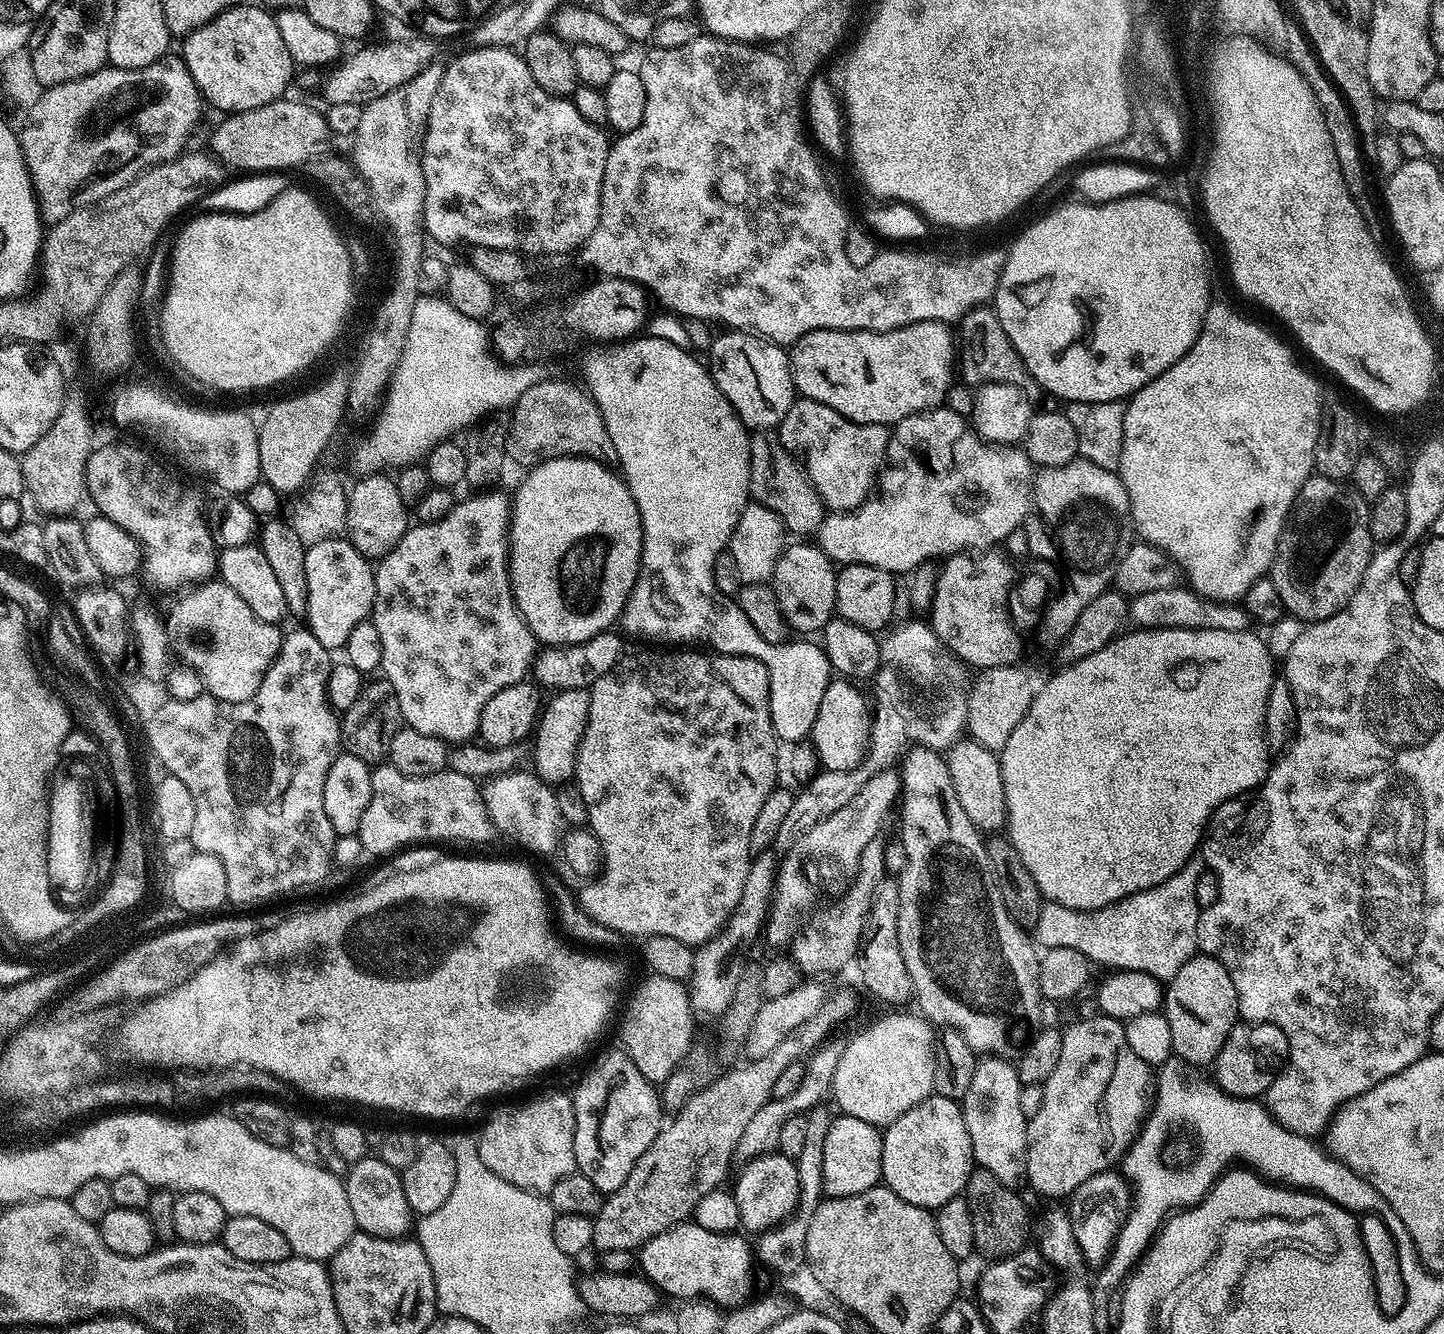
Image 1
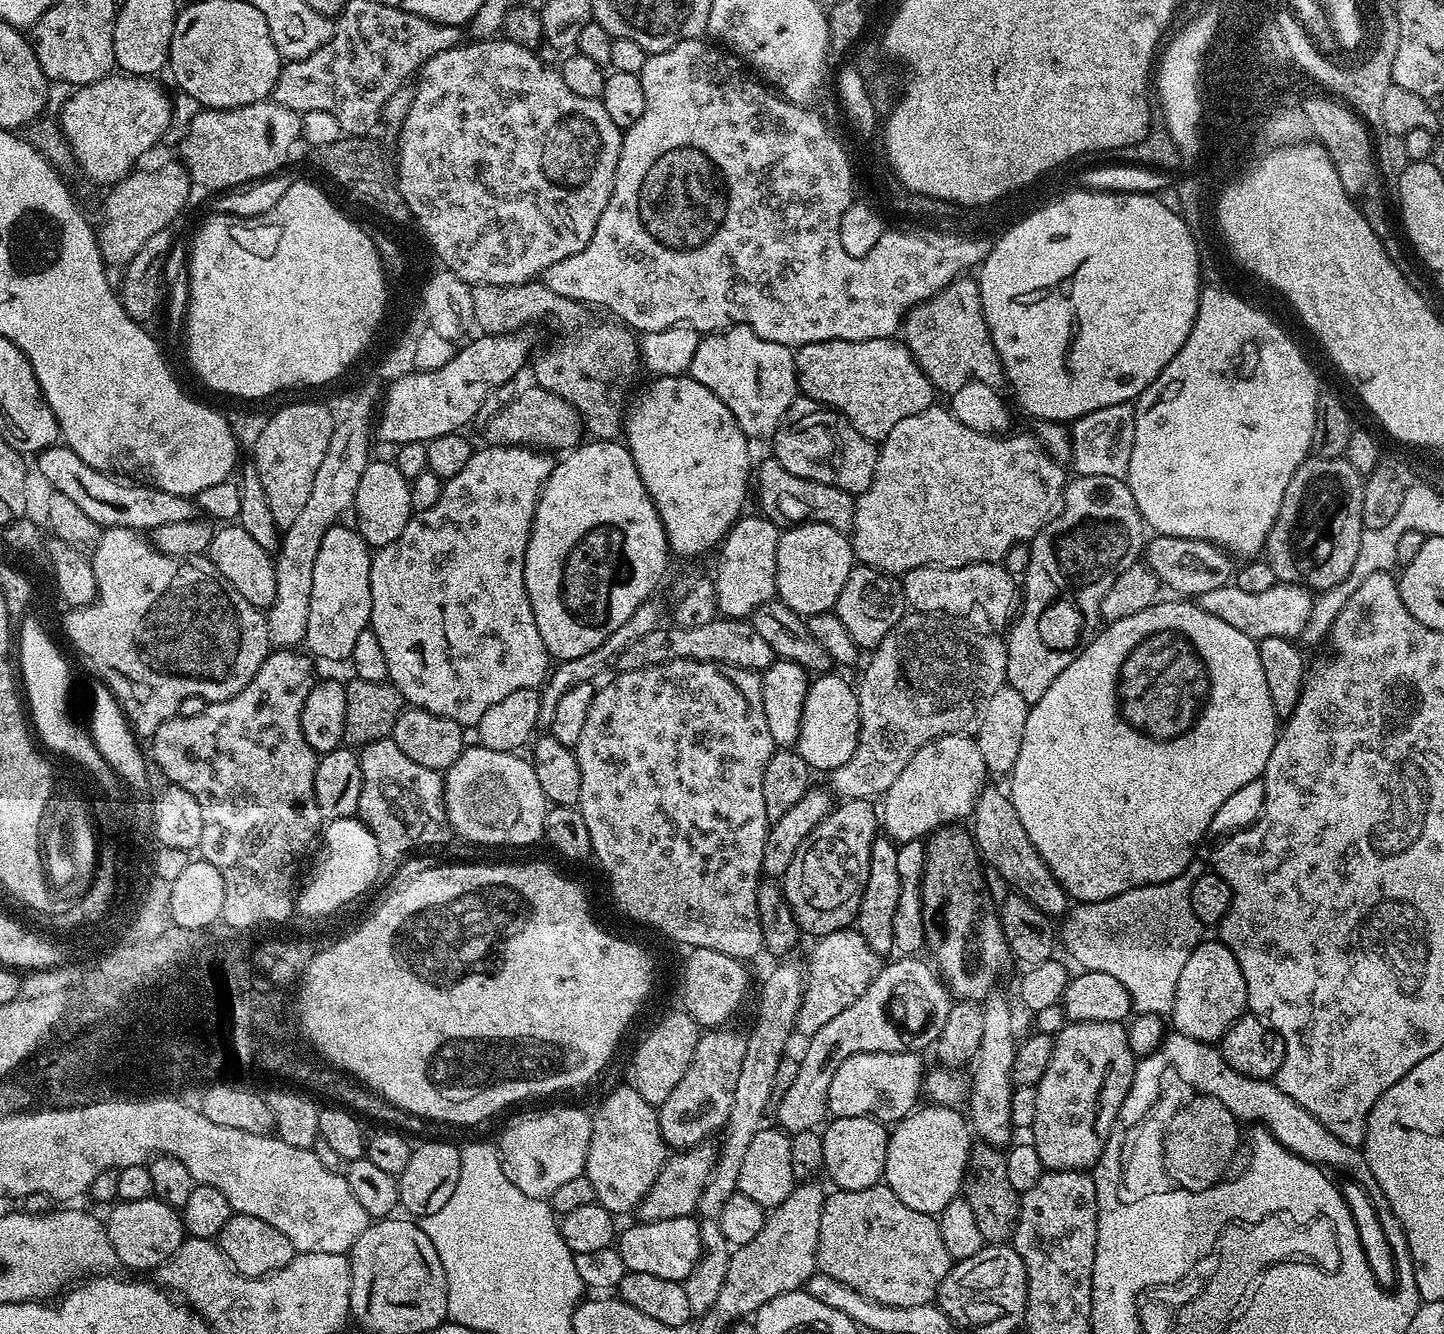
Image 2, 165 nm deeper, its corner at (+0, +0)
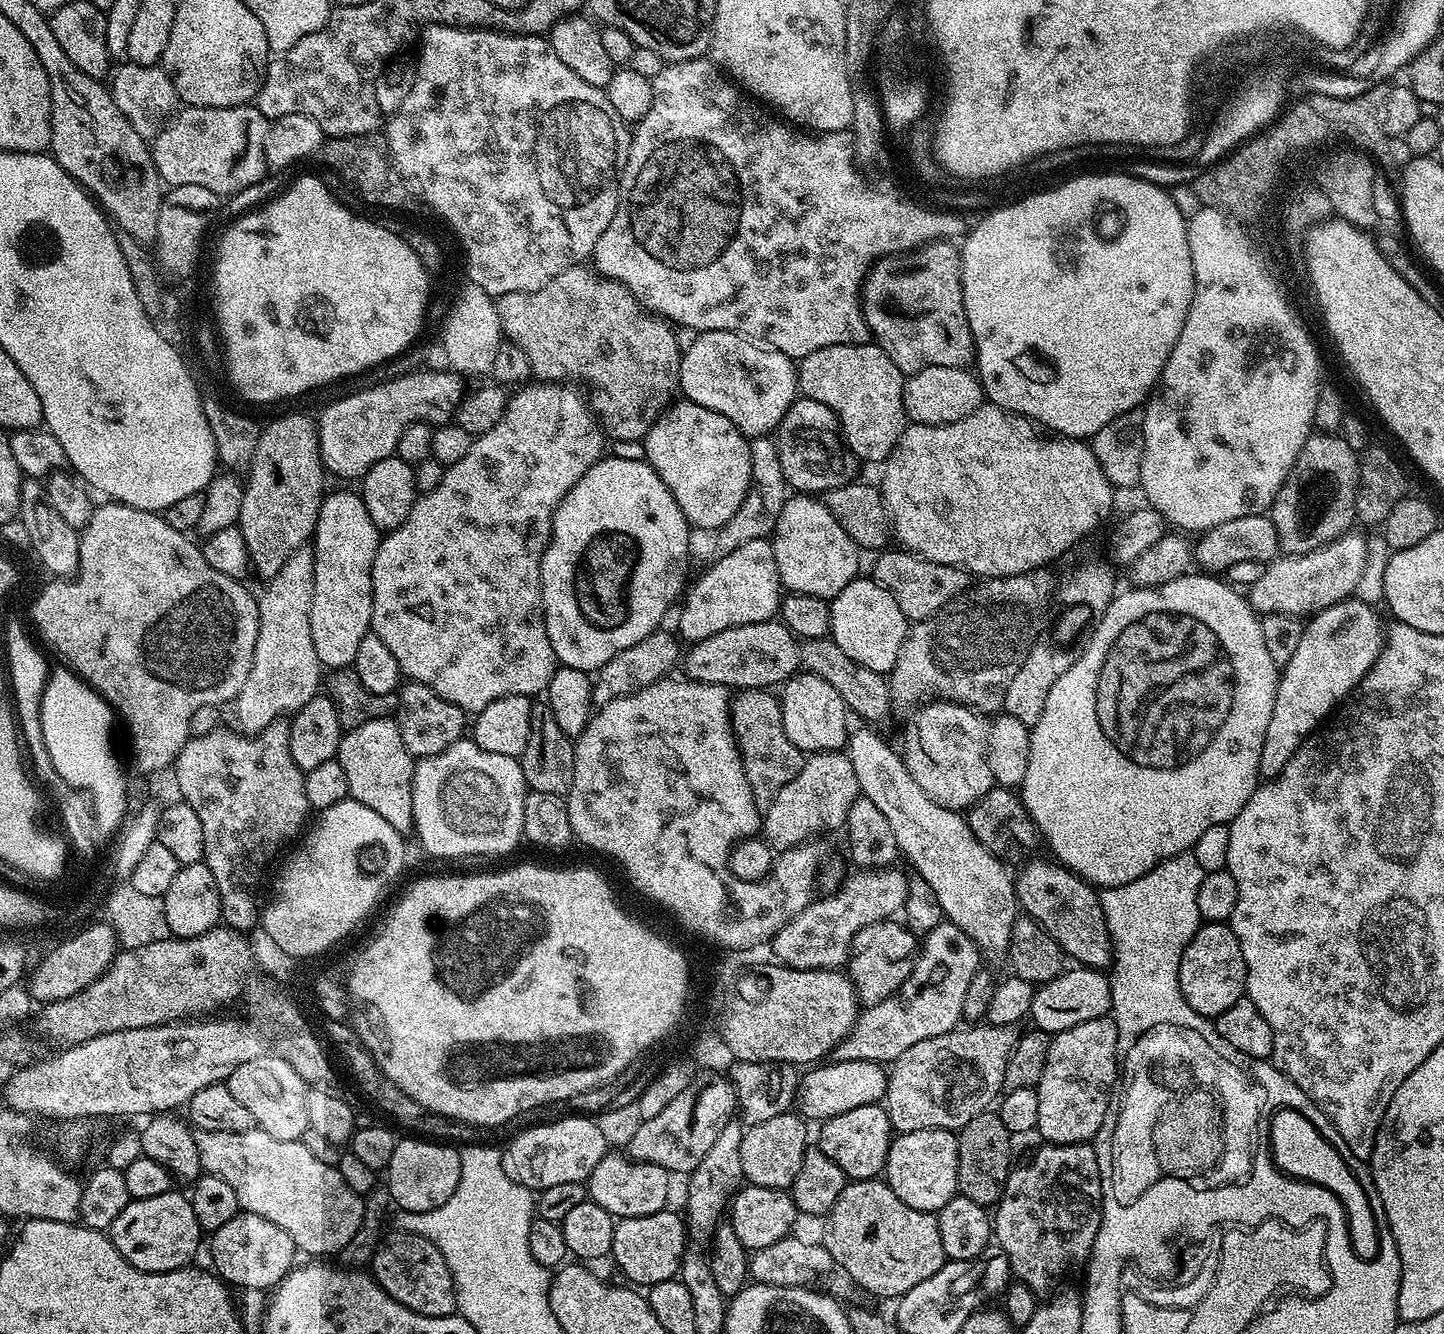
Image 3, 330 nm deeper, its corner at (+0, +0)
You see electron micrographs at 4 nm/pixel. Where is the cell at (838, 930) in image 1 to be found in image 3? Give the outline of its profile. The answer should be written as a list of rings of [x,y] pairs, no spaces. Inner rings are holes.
[[[939,698],[921,703],[913,712],[916,713],[904,728],[902,747],[910,778],[938,806],[953,810],[971,808],[994,786],[987,758],[989,721],[974,708]]]

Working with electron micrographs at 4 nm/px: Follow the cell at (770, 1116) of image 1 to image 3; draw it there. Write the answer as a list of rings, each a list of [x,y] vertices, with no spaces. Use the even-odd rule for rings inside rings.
[[[941,922],[934,926],[927,935],[923,937],[922,947],[919,949],[918,955],[912,962],[912,972],[902,982],[902,986],[892,995],[886,997],[882,1002],[877,1004],[869,1004],[857,1015],[854,1026],[848,1031],[848,1033],[842,1038],[842,1042],[838,1042],[838,1046],[833,1048],[830,1056],[833,1061],[838,1060],[873,1060],[875,1064],[884,1066],[893,1060],[897,1060],[902,1054],[906,1054],[906,1050],[910,1050],[910,1046],[915,1046],[917,1042],[922,1042],[926,1038],[938,1038],[938,1034],[946,1034],[947,1032],[957,1031],[958,1025],[962,1020],[962,998],[966,998],[966,989],[970,987],[970,978],[974,978],[976,972],[981,971],[982,957],[979,951],[976,949],[976,943],[974,943],[970,937],[966,934],[962,934],[962,930],[958,930],[958,926],[947,922]]]

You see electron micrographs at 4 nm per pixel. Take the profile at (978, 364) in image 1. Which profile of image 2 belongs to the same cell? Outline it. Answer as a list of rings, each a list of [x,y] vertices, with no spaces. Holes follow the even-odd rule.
[[[972,278],[956,280],[937,296],[931,296],[919,304],[905,316],[902,325],[903,343],[918,362],[919,368],[928,375],[927,383],[933,389],[940,391],[941,388],[945,394],[960,390],[972,380],[993,386],[1003,385],[1006,380],[1003,363],[996,353],[984,317],[980,285],[975,279],[968,279]]]

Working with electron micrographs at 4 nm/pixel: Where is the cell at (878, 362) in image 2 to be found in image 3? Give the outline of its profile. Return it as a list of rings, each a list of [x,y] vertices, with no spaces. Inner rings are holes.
[[[872,342],[826,346],[798,364],[799,391],[807,399],[822,402],[836,412],[844,442],[860,462],[887,460],[900,441],[906,426],[901,411],[901,385],[905,378]]]

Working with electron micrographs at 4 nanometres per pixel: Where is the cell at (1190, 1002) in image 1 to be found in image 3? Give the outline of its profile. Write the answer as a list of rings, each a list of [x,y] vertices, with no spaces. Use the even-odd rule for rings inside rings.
[[[1201,923],[1186,950],[1182,950],[1178,982],[1190,1010],[1200,1016],[1221,1016],[1223,1012],[1230,1010],[1230,1006],[1234,1006],[1234,1002],[1245,999],[1246,962],[1242,958],[1242,946],[1227,923]]]

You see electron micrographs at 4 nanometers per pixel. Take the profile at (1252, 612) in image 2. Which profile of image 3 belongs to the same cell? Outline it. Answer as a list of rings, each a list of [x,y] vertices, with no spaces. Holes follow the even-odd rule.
[[[1349,530],[1334,542],[1301,556],[1281,555],[1264,565],[1262,578],[1247,589],[1248,603],[1257,614],[1285,612],[1297,618],[1311,618],[1316,613],[1349,599],[1355,593],[1358,578],[1366,566],[1367,539]]]

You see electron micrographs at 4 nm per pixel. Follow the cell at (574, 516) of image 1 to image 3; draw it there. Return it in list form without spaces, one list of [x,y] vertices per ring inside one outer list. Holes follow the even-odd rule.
[[[608,454],[597,464],[590,466],[590,470],[586,470],[586,474],[578,478],[578,482],[574,482],[566,498],[562,498],[556,508],[552,519],[552,537],[548,539],[540,567],[540,589],[544,603],[546,630],[550,638],[550,646],[554,646],[556,659],[563,667],[577,668],[589,674],[595,673],[603,664],[610,662],[614,654],[634,646],[634,642],[642,642],[642,638],[646,638],[663,625],[660,623],[663,622],[664,615],[671,610],[672,603],[674,608],[686,588],[684,579],[688,576],[688,532],[690,533],[688,519],[682,514],[678,502],[674,502],[674,494],[670,494],[666,482],[662,482],[662,478],[658,478],[656,471],[643,459],[627,460],[624,456]]]

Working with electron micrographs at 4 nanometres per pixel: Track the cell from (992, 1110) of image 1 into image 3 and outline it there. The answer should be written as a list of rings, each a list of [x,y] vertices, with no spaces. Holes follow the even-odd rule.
[[[860,726],[849,733],[846,745],[846,754],[854,766],[854,774],[858,774],[858,786],[862,795],[870,798],[882,814],[886,814],[886,822],[890,822],[890,830],[894,830],[894,838],[900,847],[899,855],[904,856],[912,863],[912,872],[924,879],[934,898],[943,912],[943,919],[947,923],[958,926],[962,934],[966,934],[976,943],[976,949],[985,961],[1003,961],[1008,954],[1010,946],[1010,930],[1018,919],[1018,905],[1016,902],[1016,886],[1013,873],[1008,873],[1008,868],[1001,857],[995,856],[970,830],[967,819],[959,811],[951,808],[943,808],[933,802],[910,778],[910,770],[906,770],[904,757],[896,751],[878,734],[873,727]]]

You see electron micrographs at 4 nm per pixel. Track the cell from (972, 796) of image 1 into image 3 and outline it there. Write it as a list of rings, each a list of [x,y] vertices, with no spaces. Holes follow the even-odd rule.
[[[1032,860],[1029,864],[1021,866],[1020,873],[1018,871],[1015,873],[1017,905],[1022,909],[1023,915],[1029,916],[1031,920],[1042,925],[1046,934],[1050,934],[1050,938],[1058,942],[1061,953],[1065,957],[1073,956],[1076,959],[1073,961],[1077,965],[1086,968],[1107,969],[1113,963],[1112,939],[1106,930],[1106,920],[1102,914],[1097,889],[1081,876],[1076,876],[1067,866],[1048,860]]]

